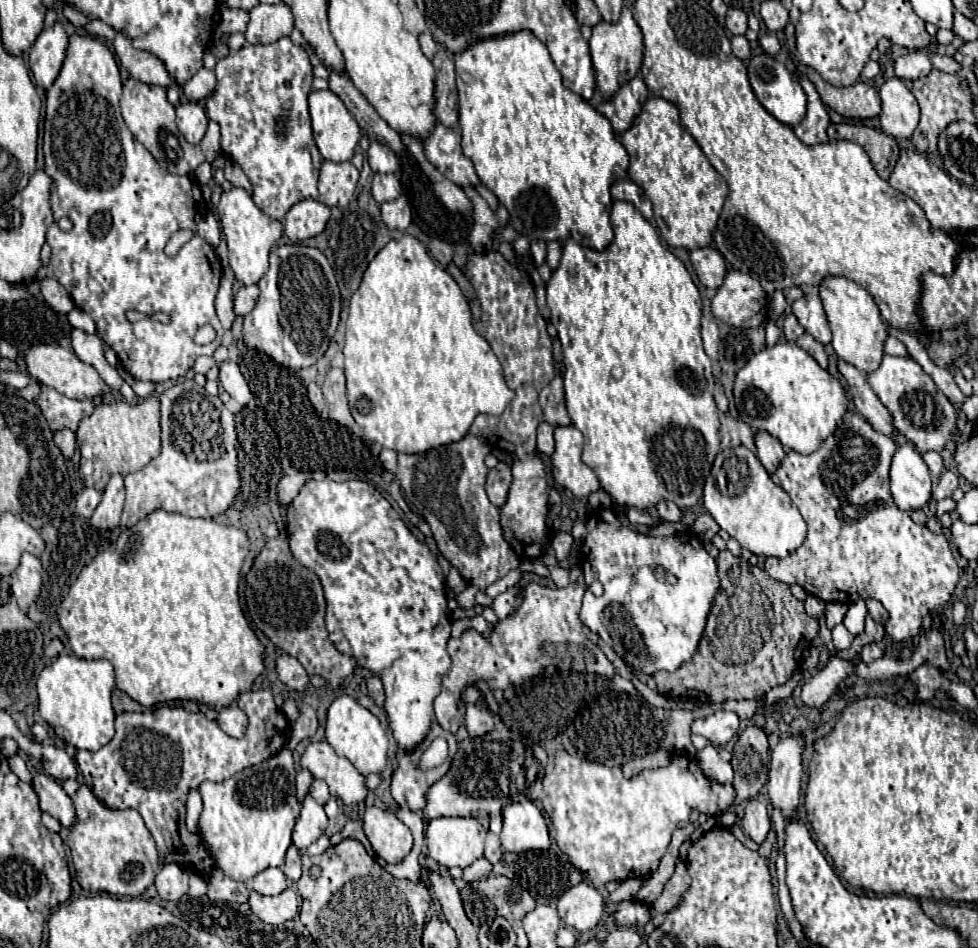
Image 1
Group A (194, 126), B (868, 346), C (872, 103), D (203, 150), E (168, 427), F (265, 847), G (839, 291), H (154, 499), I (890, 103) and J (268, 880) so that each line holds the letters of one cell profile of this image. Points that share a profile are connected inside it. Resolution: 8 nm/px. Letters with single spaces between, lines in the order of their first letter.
A
B G
C
D
E H
F
I
J

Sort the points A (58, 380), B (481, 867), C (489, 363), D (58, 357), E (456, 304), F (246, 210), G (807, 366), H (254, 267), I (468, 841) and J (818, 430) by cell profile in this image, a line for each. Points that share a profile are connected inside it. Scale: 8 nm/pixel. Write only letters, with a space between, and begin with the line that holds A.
A D
B
C E
F H
G J
I

